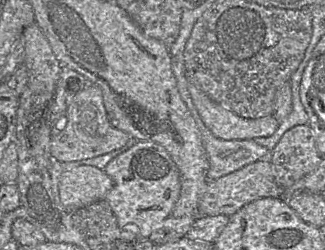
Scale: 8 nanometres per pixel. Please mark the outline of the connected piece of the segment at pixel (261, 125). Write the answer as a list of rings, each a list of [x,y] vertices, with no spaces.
[[[189,83],[189,91],[200,118],[213,135],[223,140],[245,140],[273,135],[279,127],[279,121],[268,115],[262,118],[243,118],[211,100],[203,91]]]

